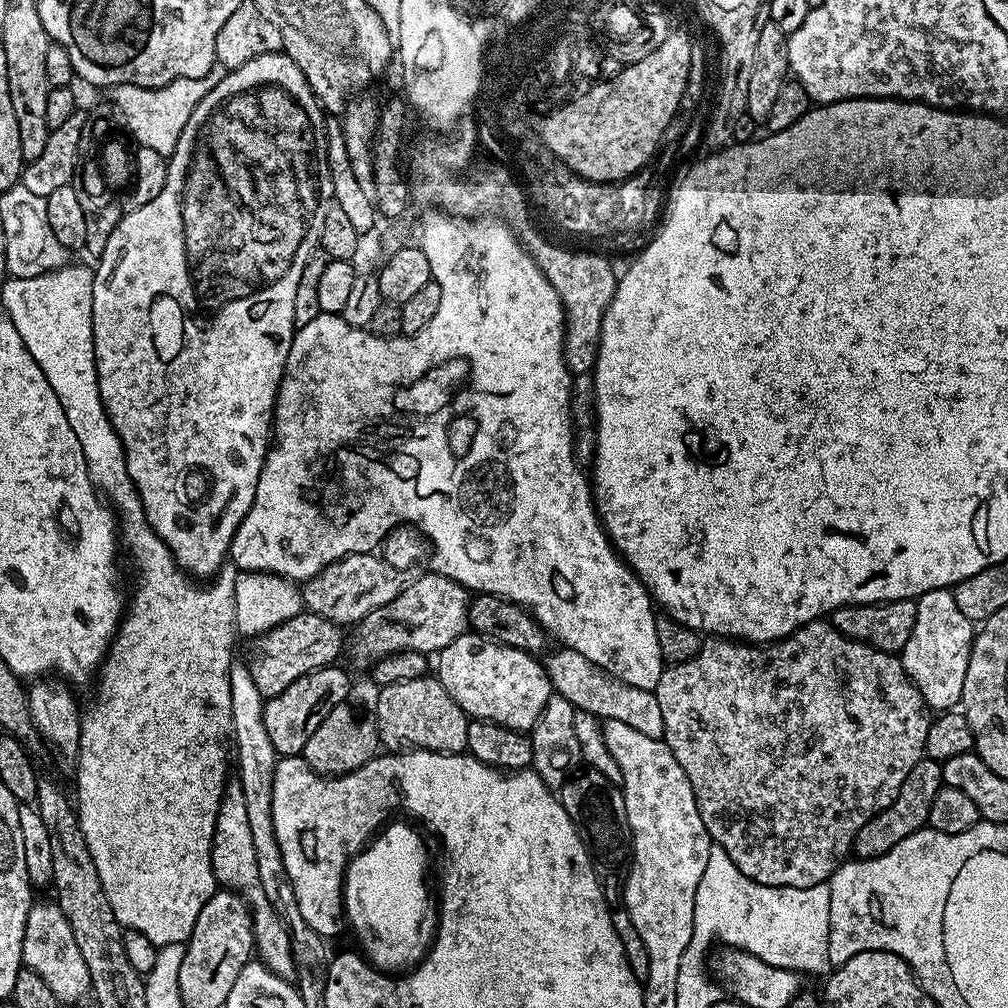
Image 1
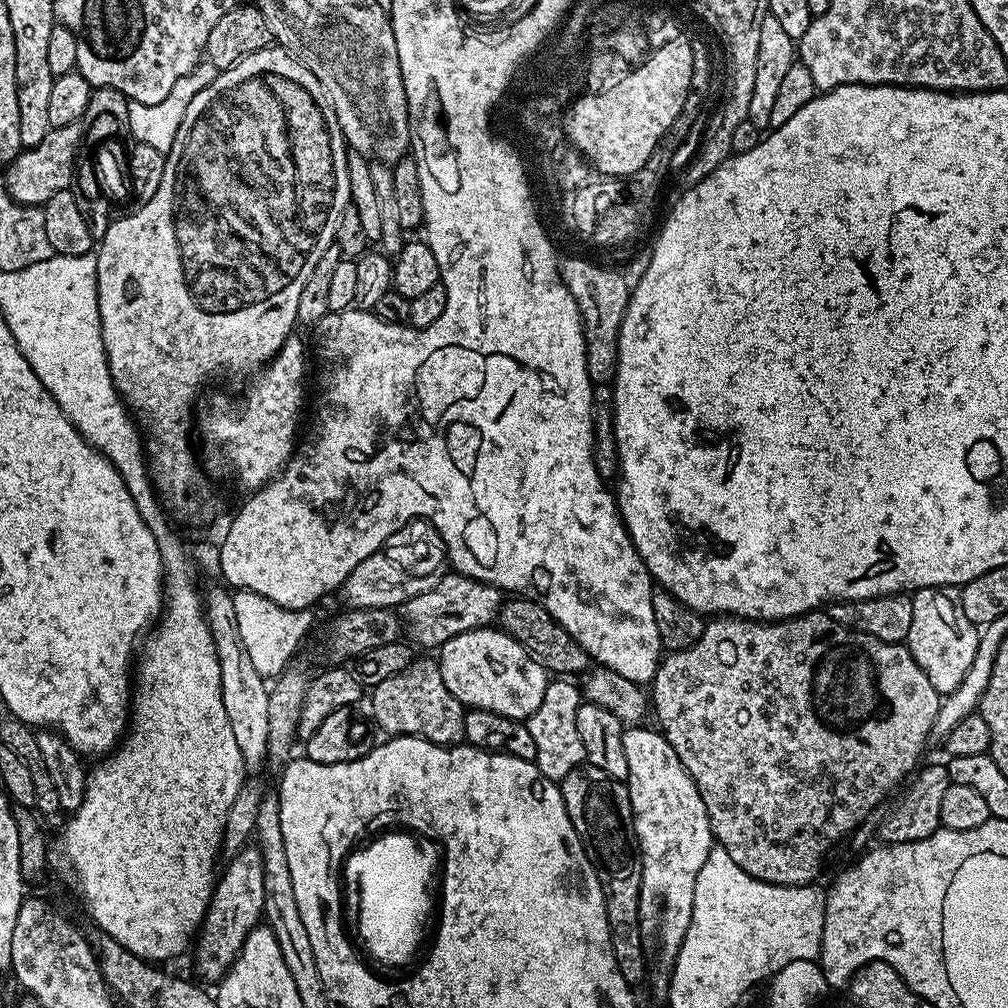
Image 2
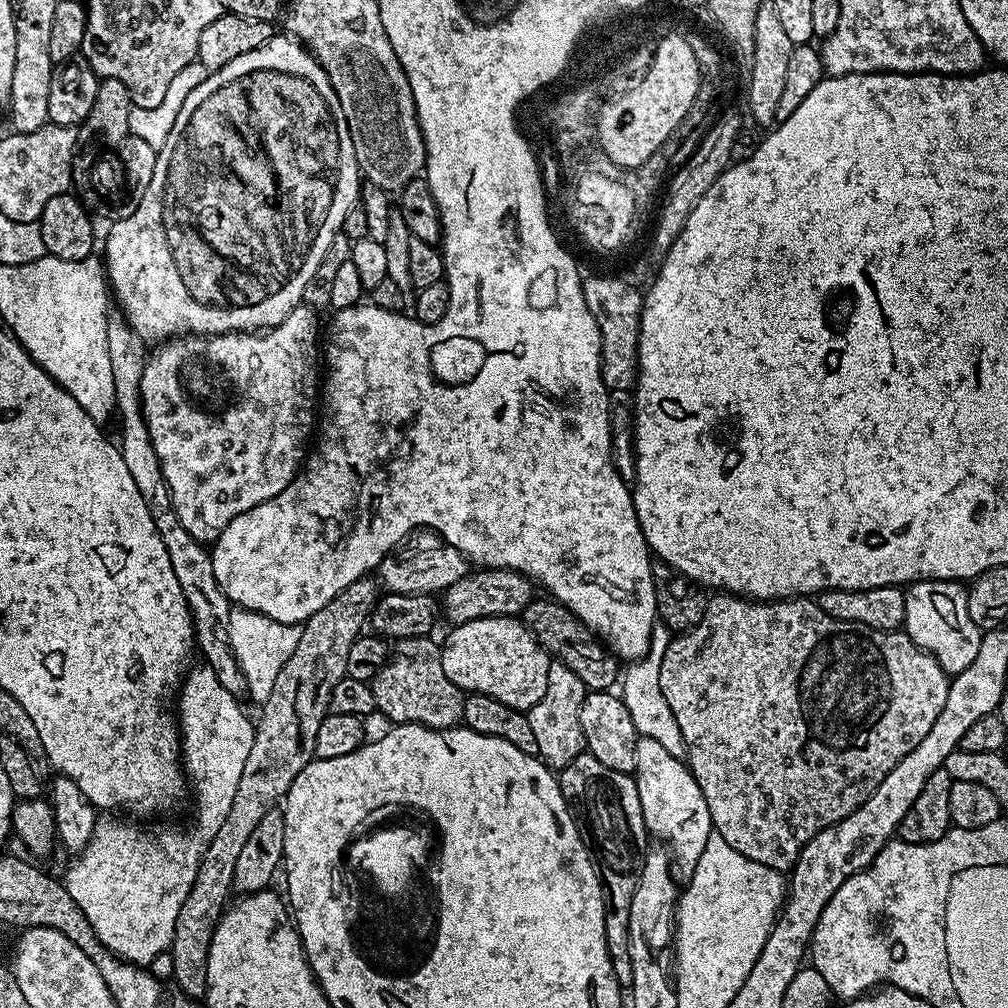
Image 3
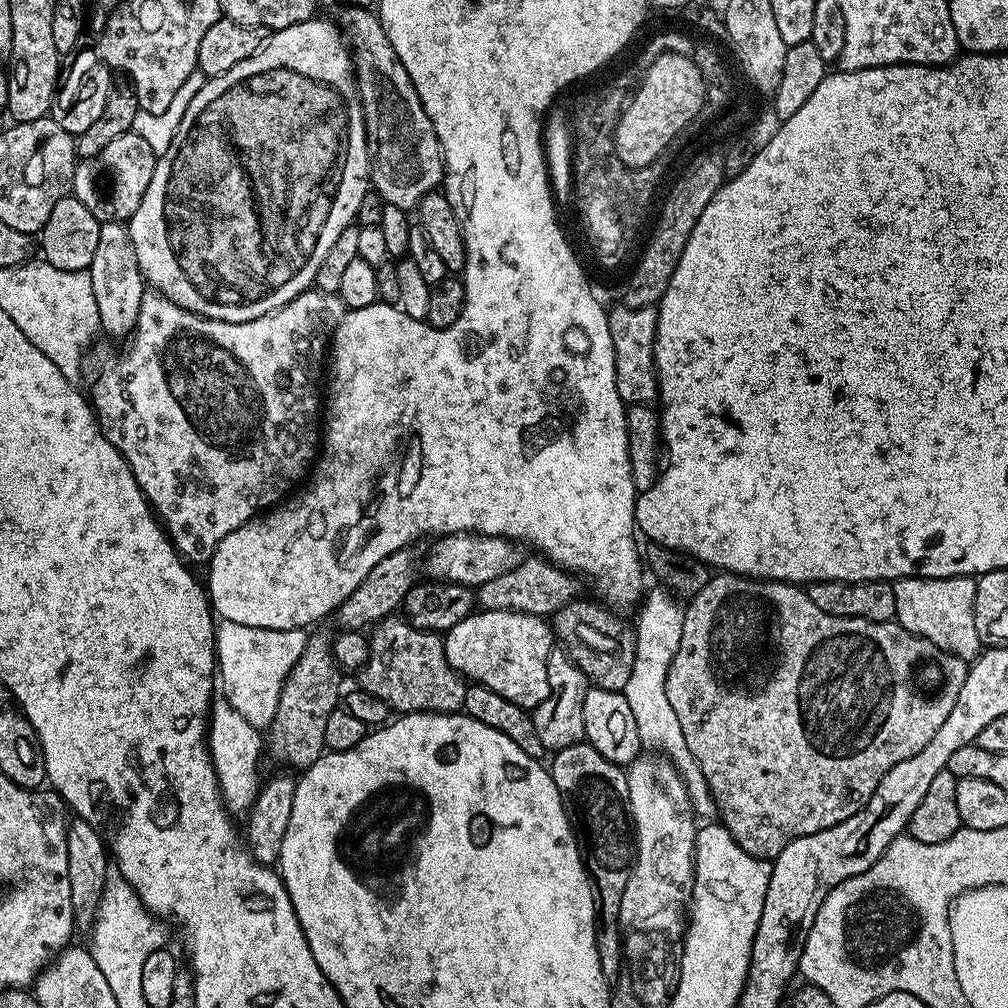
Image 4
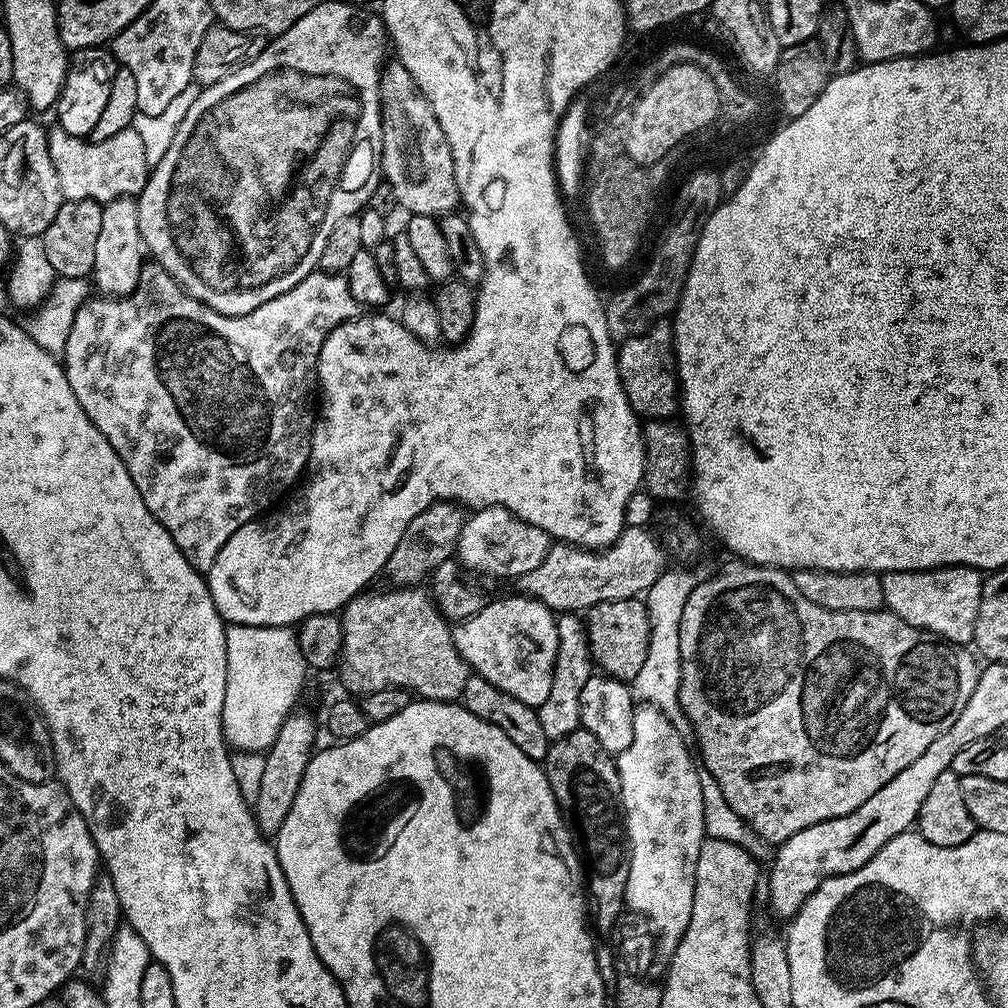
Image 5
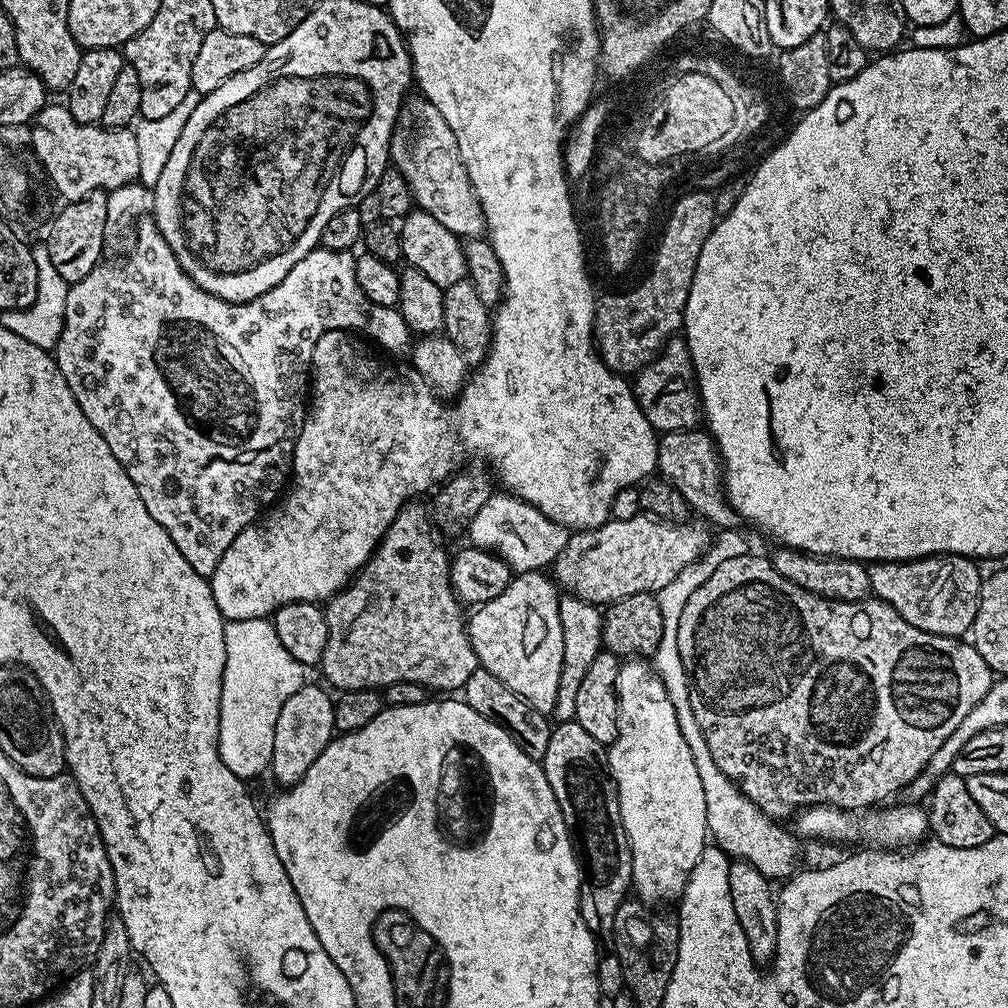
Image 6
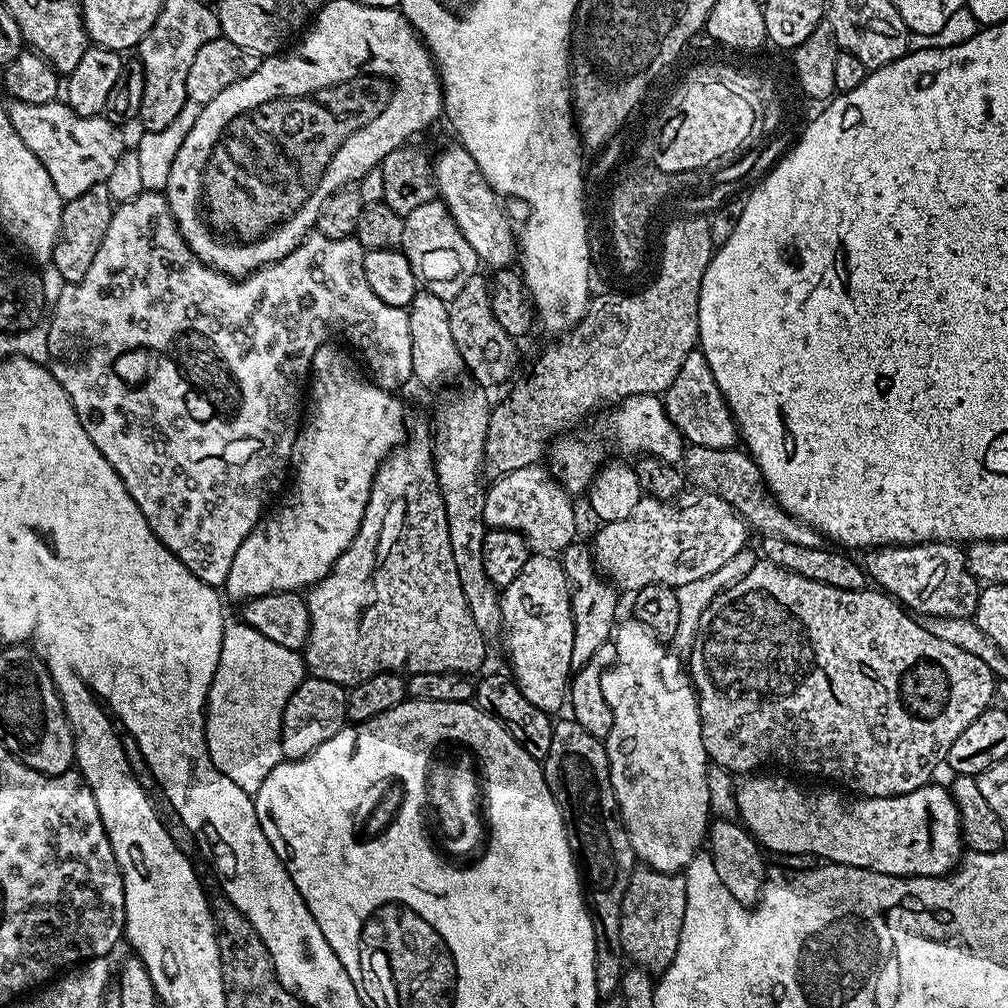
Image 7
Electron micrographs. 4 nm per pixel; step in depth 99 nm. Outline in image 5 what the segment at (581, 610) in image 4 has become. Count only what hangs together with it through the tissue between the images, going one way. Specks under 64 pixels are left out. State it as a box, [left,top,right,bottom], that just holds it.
[586,598,650,682]

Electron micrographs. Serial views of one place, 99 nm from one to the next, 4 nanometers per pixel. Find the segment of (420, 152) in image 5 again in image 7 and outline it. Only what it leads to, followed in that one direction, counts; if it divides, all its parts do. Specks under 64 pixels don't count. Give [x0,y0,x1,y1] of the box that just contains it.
[431,142,518,270]

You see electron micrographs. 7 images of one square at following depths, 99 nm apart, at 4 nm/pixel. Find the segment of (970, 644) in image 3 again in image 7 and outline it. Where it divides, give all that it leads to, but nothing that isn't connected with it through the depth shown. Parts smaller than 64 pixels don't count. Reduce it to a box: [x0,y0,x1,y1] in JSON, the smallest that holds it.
[862,542,981,617]

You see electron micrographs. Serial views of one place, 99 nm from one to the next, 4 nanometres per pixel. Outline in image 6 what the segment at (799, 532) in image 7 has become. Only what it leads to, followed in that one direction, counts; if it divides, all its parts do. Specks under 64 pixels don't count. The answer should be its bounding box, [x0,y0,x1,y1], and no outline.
[658,430,738,530]

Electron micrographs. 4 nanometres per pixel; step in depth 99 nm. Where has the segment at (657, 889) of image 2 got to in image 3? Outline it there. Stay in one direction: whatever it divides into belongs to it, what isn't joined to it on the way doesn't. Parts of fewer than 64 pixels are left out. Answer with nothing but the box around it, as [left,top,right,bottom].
[634,736,714,878]

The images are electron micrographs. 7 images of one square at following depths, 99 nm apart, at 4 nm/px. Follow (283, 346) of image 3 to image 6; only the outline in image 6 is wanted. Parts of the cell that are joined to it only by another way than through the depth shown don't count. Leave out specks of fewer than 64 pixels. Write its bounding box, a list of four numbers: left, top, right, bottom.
[54,219,410,578]

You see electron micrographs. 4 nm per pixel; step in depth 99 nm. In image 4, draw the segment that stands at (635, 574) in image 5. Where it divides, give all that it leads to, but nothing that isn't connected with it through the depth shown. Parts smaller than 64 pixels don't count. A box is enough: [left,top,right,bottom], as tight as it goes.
[475,554,577,618]

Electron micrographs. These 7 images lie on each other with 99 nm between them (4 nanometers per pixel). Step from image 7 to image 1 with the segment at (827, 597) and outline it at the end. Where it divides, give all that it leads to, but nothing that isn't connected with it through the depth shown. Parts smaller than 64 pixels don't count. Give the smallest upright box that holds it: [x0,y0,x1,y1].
[654,618,930,887]

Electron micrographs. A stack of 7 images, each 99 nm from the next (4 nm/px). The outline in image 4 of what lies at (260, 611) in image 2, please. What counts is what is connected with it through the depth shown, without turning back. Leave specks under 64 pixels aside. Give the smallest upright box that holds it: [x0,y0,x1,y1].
[216,620,309,730]

